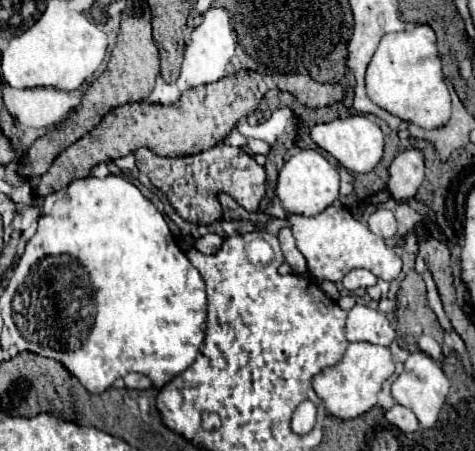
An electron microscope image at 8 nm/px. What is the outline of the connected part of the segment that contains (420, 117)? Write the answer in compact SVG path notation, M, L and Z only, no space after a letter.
M414 25L406 31L388 33L382 37L368 69L366 95L372 103L402 121L422 129L444 127L450 119L450 93L442 75L442 61L436 49L436 35L430 25Z

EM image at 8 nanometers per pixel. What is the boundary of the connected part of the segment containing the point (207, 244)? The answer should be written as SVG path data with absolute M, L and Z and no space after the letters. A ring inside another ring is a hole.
M208 233L204 237L200 237L198 241L195 242L195 248L204 253L204 255L212 255L214 251L218 251L218 247L222 245L222 237L216 235L216 233Z

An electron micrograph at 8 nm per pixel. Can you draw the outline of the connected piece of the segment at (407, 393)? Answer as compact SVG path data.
M414 351L414 353L410 353L410 357L404 363L404 371L392 383L392 397L396 399L396 403L400 403L400 405L404 405L416 413L422 429L430 429L438 421L438 413L444 405L448 389L450 389L450 381L442 373L440 363L436 363L434 359L430 359L422 351Z

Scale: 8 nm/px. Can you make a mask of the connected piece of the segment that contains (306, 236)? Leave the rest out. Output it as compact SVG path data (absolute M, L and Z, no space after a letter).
M330 205L326 211L314 217L304 217L304 215L286 215L290 221L296 247L308 261L308 271L316 281L340 281L348 271L352 269L368 269L376 277L384 281L392 281L400 275L402 261L400 257L386 247L384 239L374 235L364 223L356 221L344 207L340 205Z

